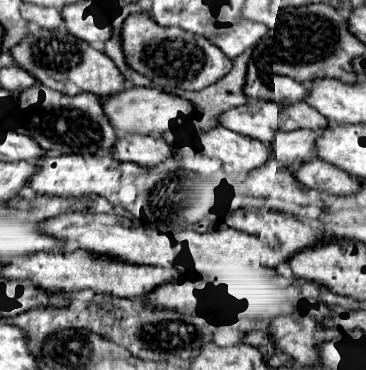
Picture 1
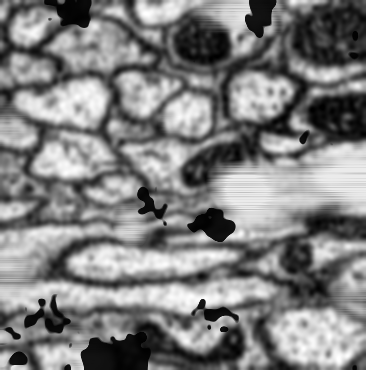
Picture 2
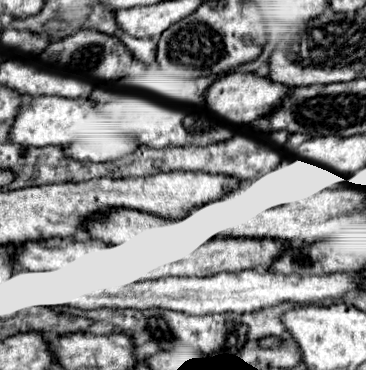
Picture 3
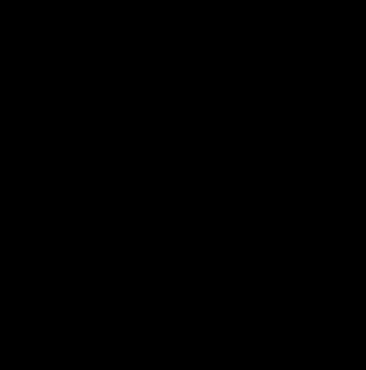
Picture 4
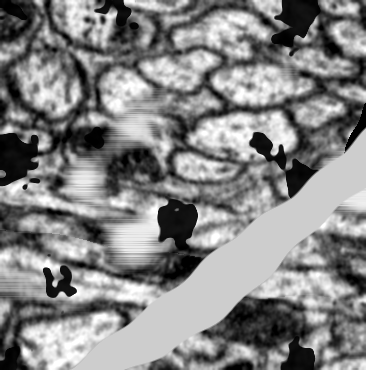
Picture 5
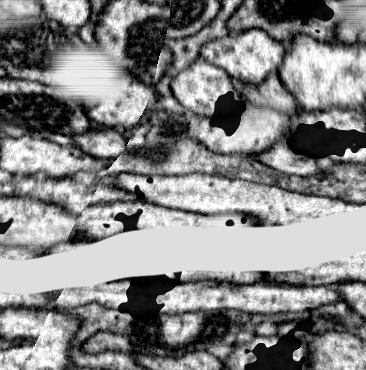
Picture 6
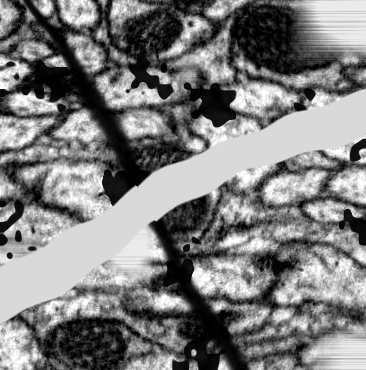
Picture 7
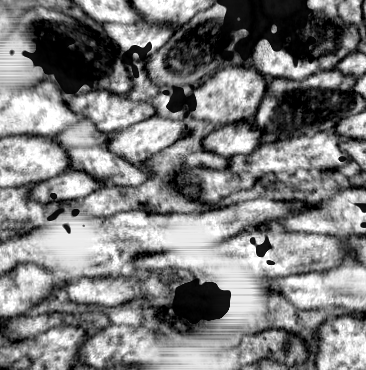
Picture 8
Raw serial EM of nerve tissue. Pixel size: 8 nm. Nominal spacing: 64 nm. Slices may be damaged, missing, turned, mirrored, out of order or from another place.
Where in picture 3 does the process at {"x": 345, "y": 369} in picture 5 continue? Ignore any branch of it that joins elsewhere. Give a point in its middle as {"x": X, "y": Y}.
{"x": 85, "y": 353}

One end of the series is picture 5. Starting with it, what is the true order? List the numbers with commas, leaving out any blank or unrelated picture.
5, 2, 3, 6, 8, 1, 7

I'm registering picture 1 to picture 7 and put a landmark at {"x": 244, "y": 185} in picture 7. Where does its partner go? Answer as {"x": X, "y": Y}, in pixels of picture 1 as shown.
{"x": 247, "y": 175}

